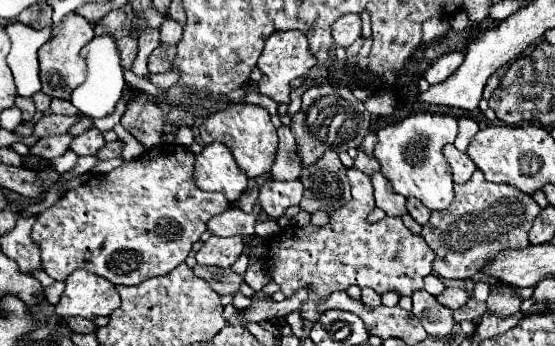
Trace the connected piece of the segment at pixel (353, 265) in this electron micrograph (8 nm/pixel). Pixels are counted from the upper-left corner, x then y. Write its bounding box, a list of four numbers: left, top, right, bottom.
[267,168,433,322]

